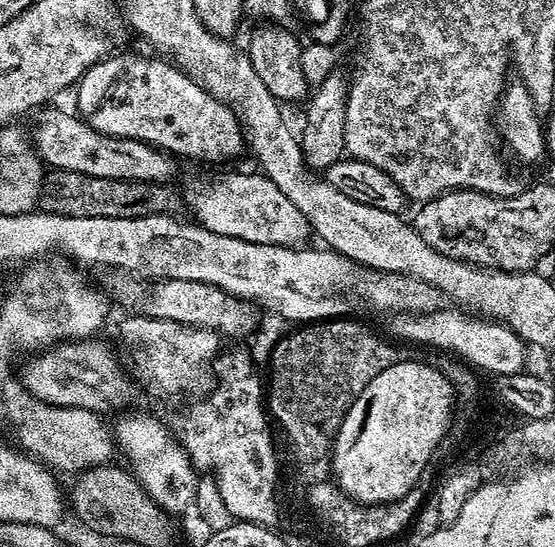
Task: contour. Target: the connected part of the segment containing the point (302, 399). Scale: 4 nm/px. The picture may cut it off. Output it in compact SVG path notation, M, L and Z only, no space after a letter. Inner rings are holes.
M346 318L324 319L316 322L302 323L294 327L269 352L269 380L267 376L267 412L272 423L285 435L287 452L297 452L301 460L317 460L309 452L321 452L325 448L325 436L336 436L343 422L345 412L363 394L367 382L387 366L395 366L404 360L418 359L416 347L406 346L388 335L380 336L369 324L361 320Z

